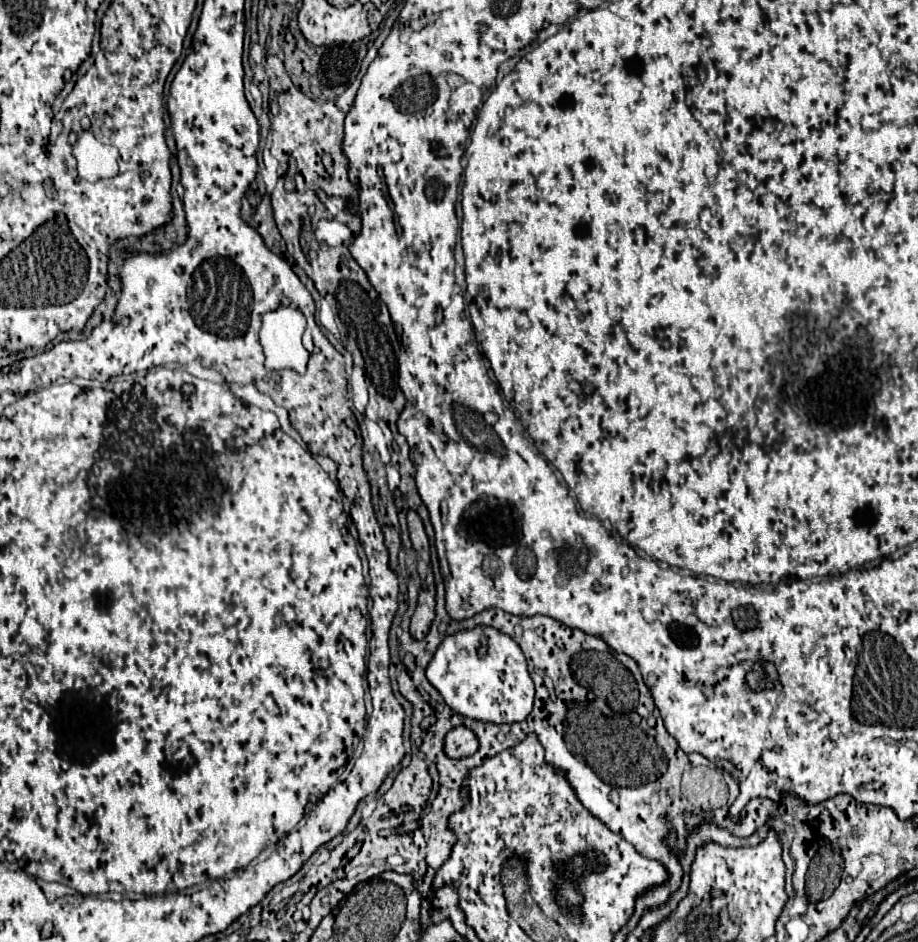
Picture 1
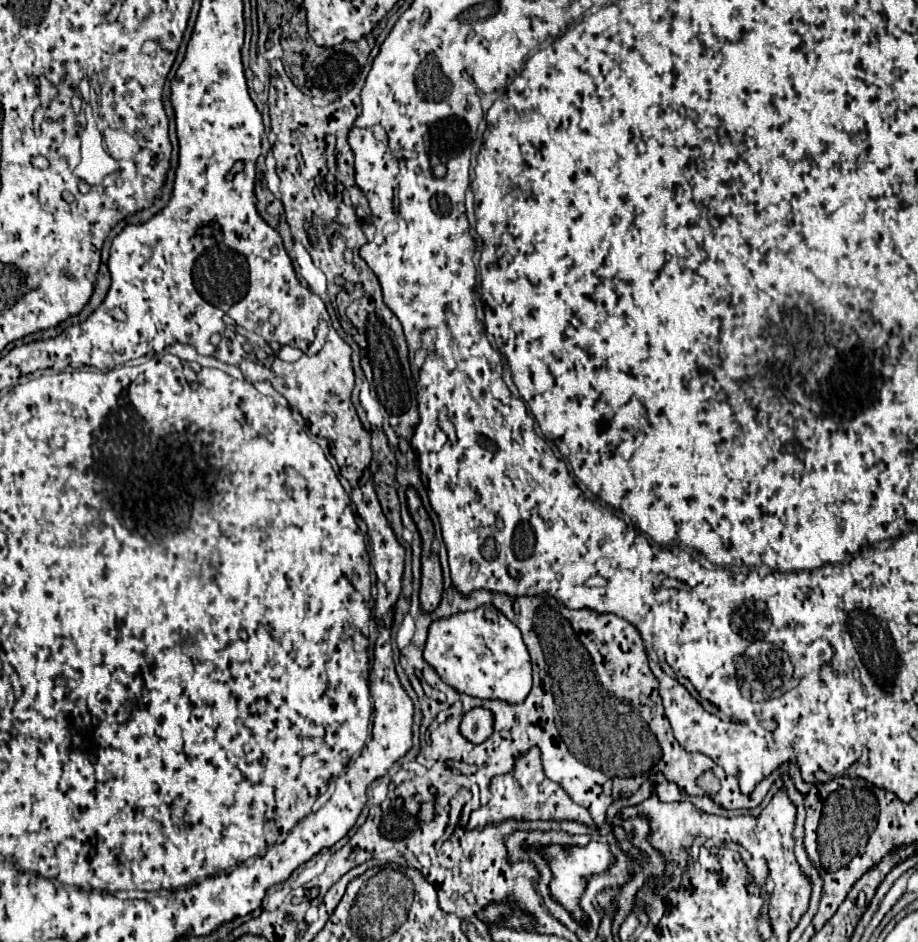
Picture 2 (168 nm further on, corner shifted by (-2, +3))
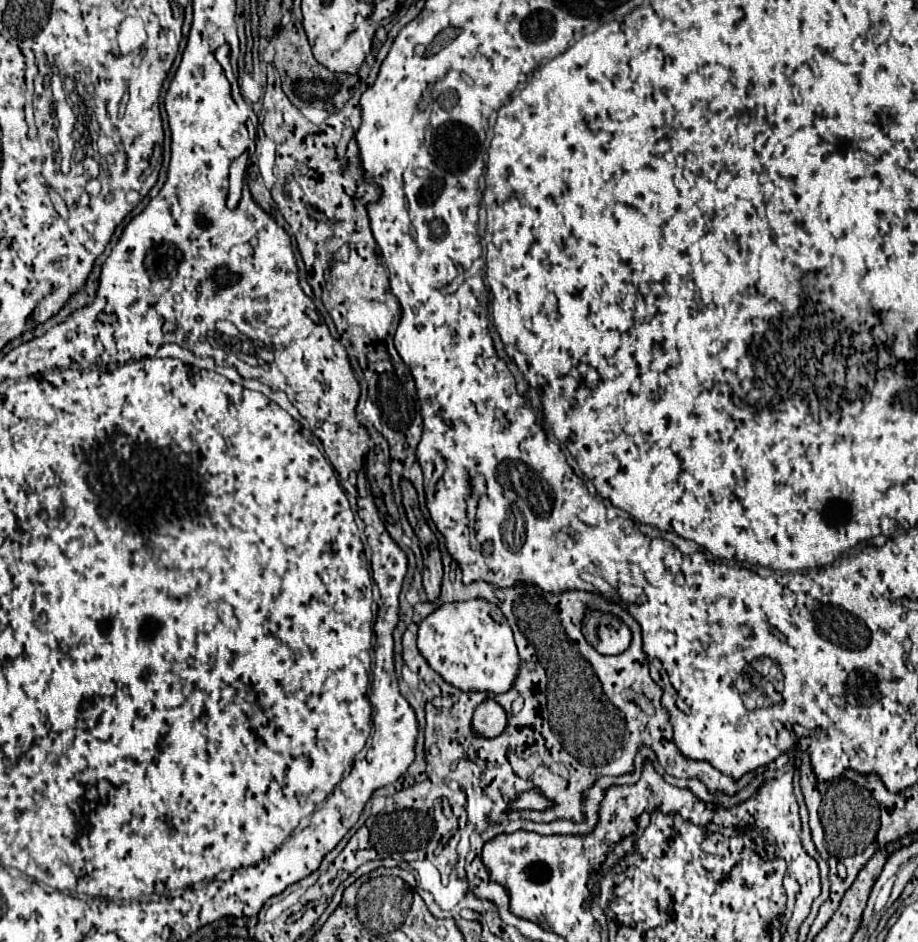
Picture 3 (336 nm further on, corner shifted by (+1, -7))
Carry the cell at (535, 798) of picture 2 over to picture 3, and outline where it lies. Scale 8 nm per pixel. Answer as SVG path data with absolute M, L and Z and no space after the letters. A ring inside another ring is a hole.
M531 789L531 791L525 791L521 793L513 803L511 803L511 809L547 809L551 807L553 803L549 799L545 799L537 789Z

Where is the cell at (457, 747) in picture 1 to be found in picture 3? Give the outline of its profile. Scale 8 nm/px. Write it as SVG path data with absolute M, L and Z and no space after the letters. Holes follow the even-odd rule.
M485 699L485 703L481 703L475 709L473 729L475 729L477 735L481 735L481 737L497 737L497 735L503 733L505 725L507 725L507 713L497 701Z

